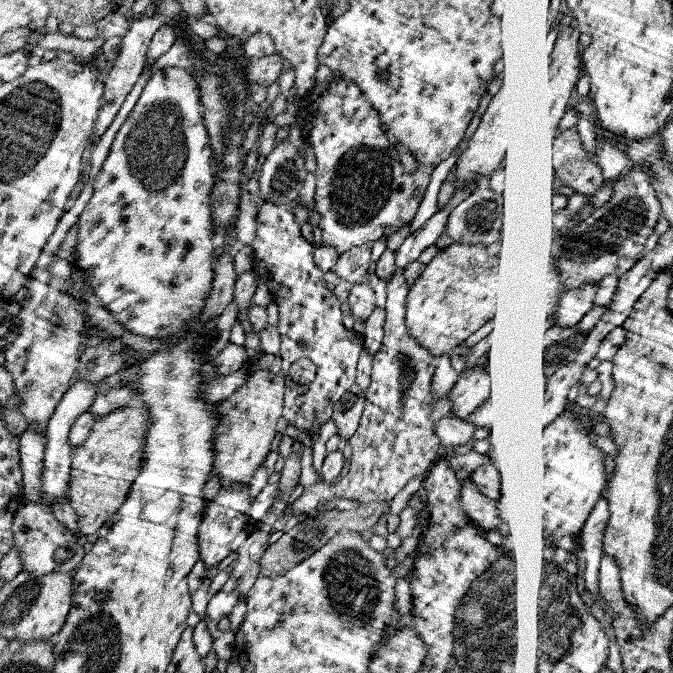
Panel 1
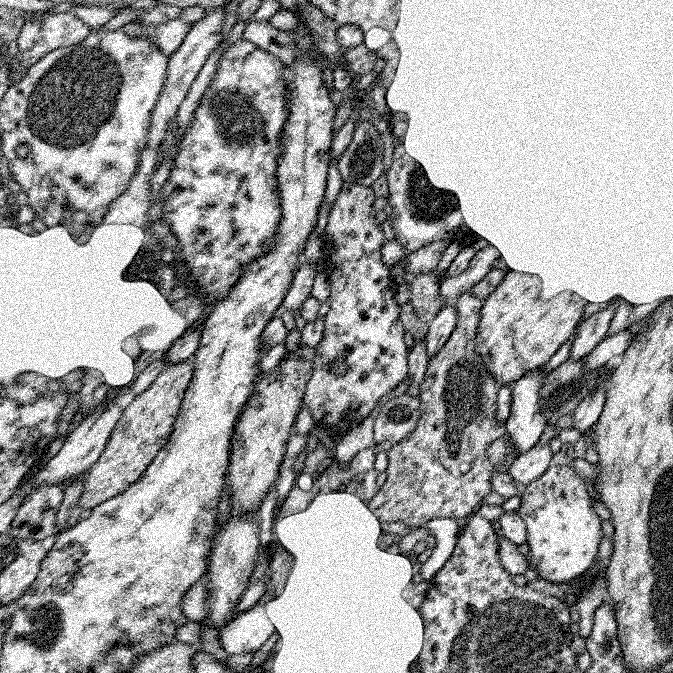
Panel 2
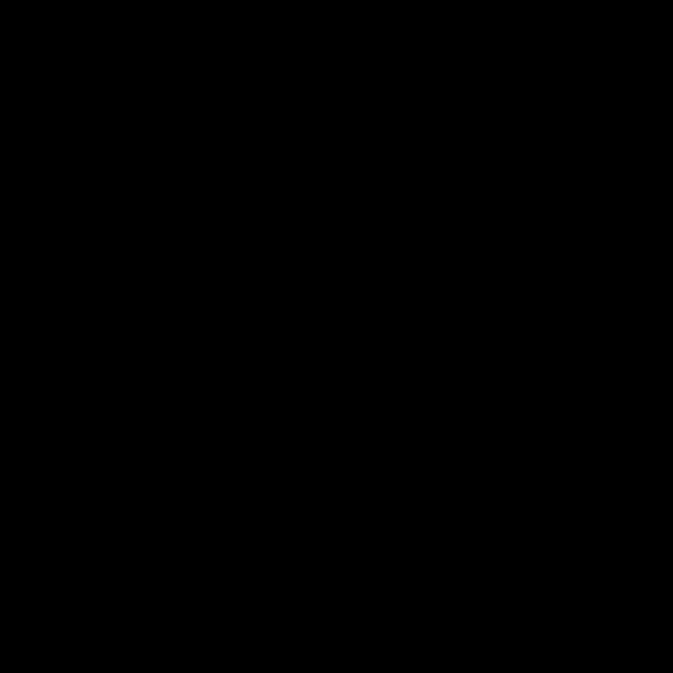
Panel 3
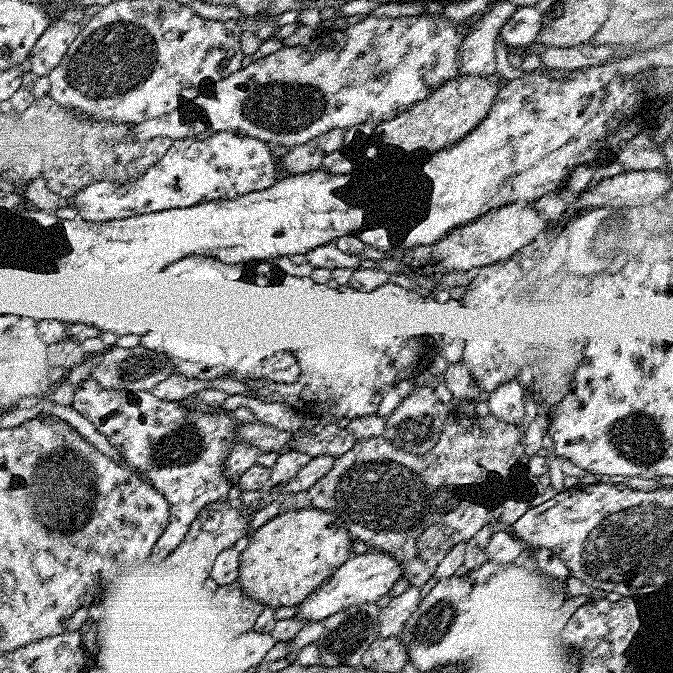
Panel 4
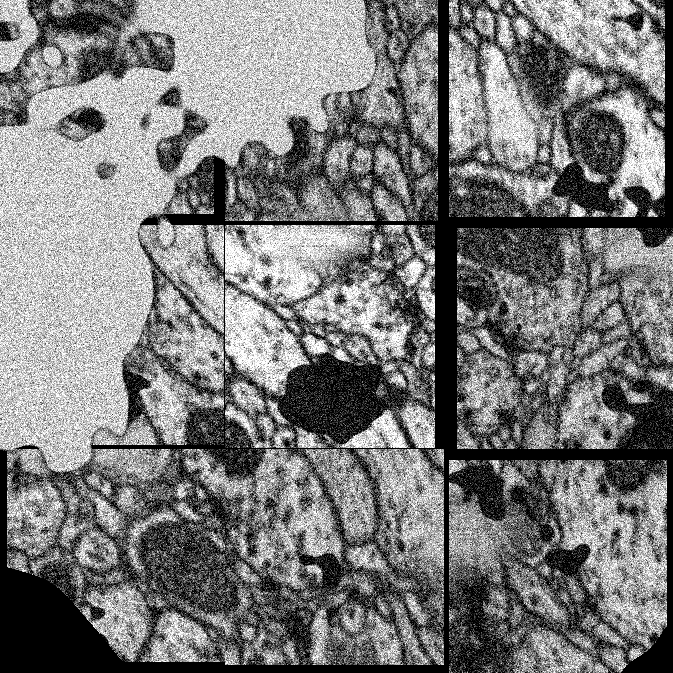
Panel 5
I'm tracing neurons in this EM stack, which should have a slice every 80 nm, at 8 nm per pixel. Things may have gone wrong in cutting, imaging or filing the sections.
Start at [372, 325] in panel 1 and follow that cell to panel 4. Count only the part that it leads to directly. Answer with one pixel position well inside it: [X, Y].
[321, 466]

